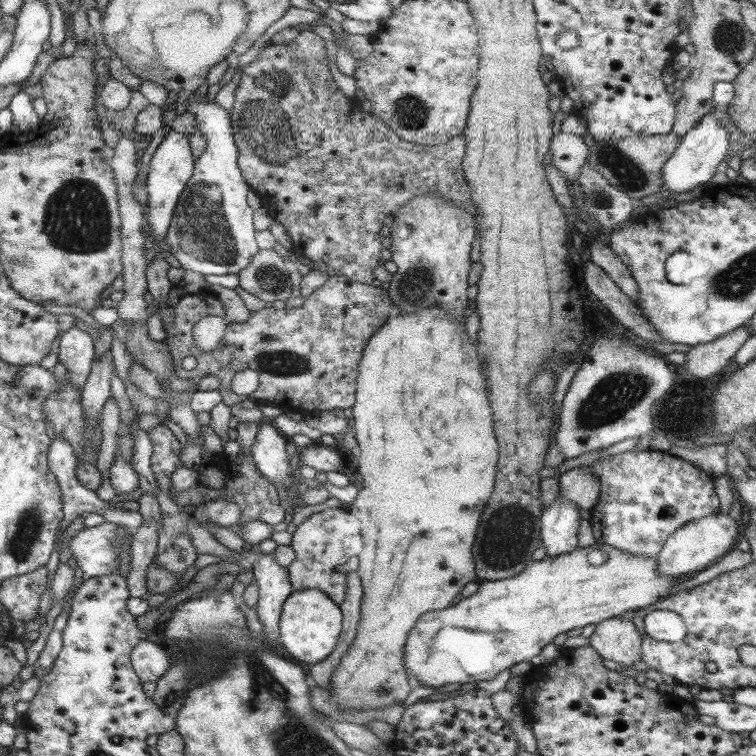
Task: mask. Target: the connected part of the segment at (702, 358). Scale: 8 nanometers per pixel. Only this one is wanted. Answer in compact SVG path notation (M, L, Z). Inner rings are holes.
M740 328L716 338L715 341L692 346L685 352L683 367L695 378L709 378L718 374L719 370L732 360L733 355L741 350L745 339L749 337L750 334Z

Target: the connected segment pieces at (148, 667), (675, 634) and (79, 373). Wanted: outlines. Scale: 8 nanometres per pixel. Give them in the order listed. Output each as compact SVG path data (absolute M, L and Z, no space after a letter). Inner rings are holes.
M141 639L139 645L131 652L132 670L137 678L147 682L157 682L169 669L169 658L163 648L153 642Z
M652 610L643 622L646 635L659 642L682 642L688 629L681 615L672 610Z
M72 327L64 332L56 348L60 362L70 375L70 381L82 392L91 376L93 360L97 356L91 334Z

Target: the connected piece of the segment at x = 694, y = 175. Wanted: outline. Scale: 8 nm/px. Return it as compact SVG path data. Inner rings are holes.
M711 111L705 114L692 130L684 134L680 144L677 145L676 152L662 167L663 185L661 185L661 191L684 194L697 185L708 183L715 174L717 164L721 160L725 160L729 136L730 134L723 128L723 124L711 114Z

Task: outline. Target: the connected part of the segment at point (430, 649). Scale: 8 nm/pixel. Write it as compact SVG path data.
M597 545L576 549L573 553L544 558L531 563L519 575L497 581L478 581L477 593L455 606L422 614L404 645L404 667L413 684L437 688L444 684L472 683L489 680L499 672L520 662L529 662L554 636L587 624L619 617L625 611L637 610L665 598L667 590L681 584L692 574L668 578L657 573L657 558L633 557L613 546Z

